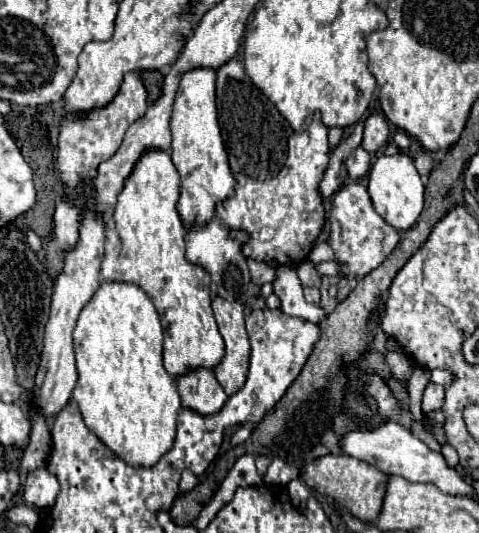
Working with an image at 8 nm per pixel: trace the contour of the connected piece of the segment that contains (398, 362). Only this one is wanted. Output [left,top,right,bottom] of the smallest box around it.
[387,353,413,385]

